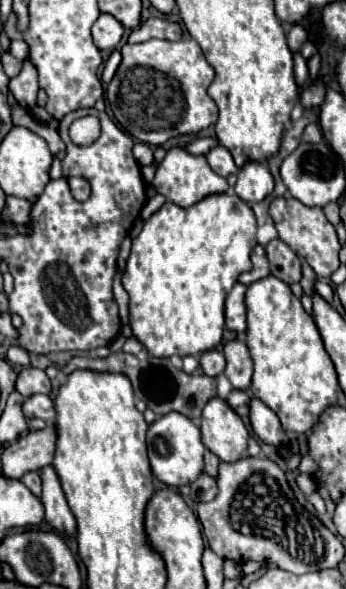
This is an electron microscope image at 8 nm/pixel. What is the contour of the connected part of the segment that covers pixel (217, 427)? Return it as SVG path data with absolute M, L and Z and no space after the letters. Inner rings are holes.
M219 396L203 408L201 436L203 444L223 462L235 462L247 454L249 432L237 412Z

